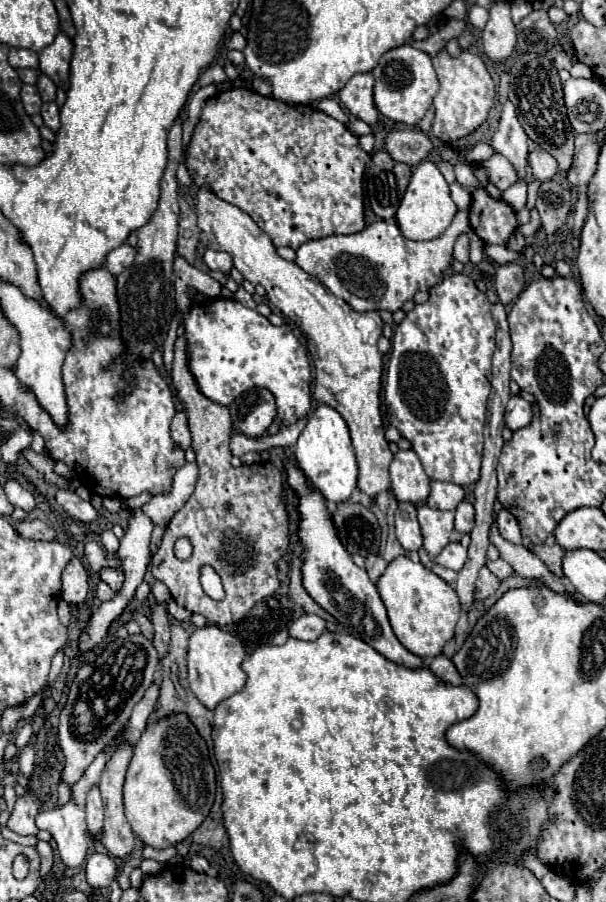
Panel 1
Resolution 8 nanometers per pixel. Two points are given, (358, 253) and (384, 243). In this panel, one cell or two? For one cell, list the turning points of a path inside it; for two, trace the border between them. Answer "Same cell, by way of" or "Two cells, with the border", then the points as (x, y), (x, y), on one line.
Same cell, by way of (368, 242)

